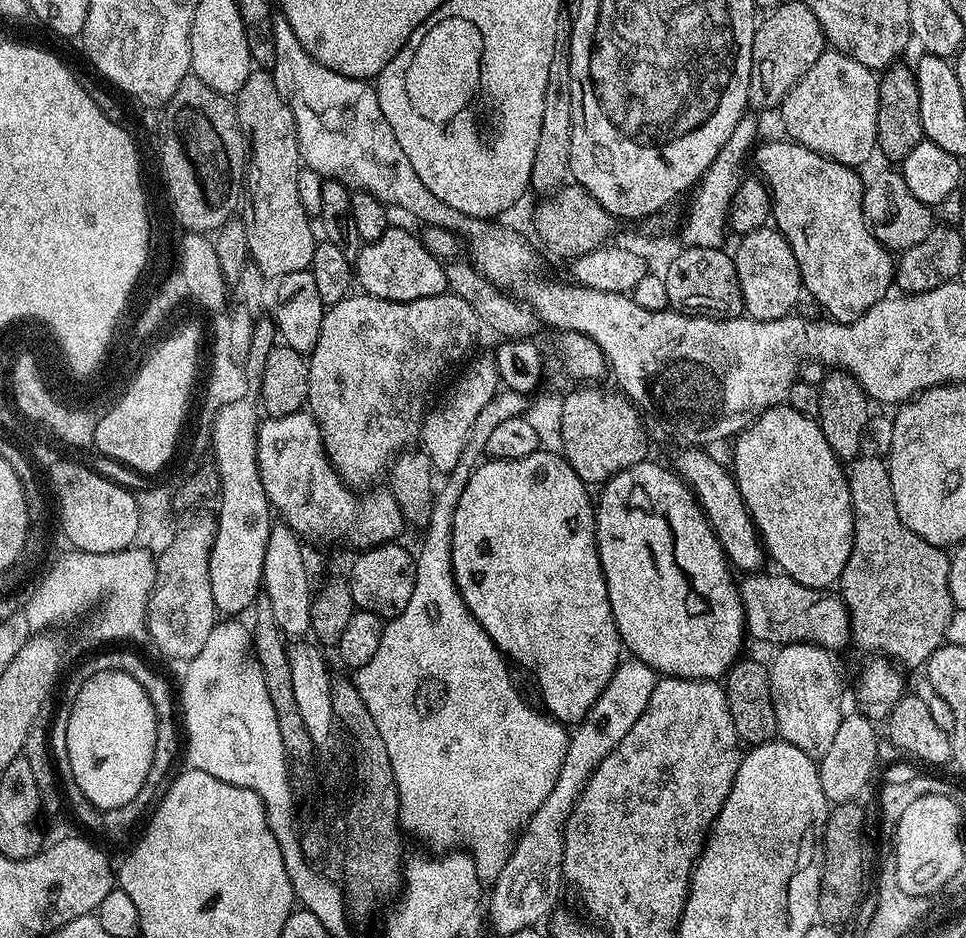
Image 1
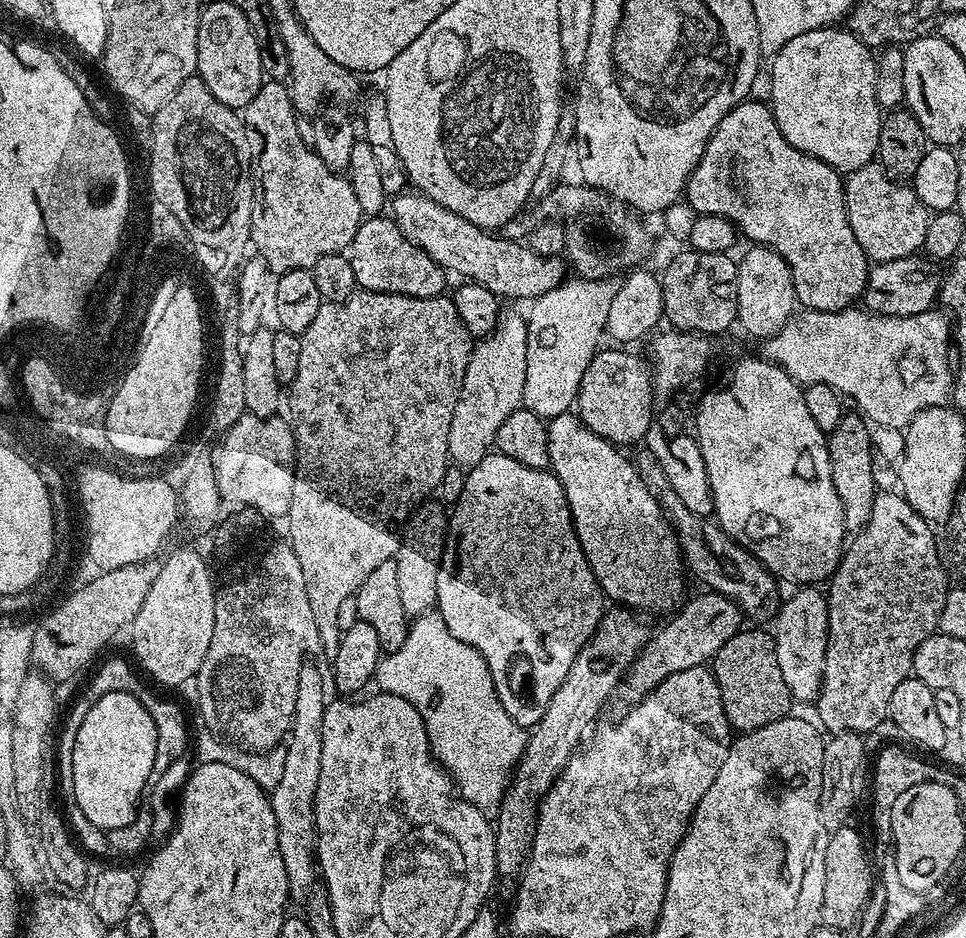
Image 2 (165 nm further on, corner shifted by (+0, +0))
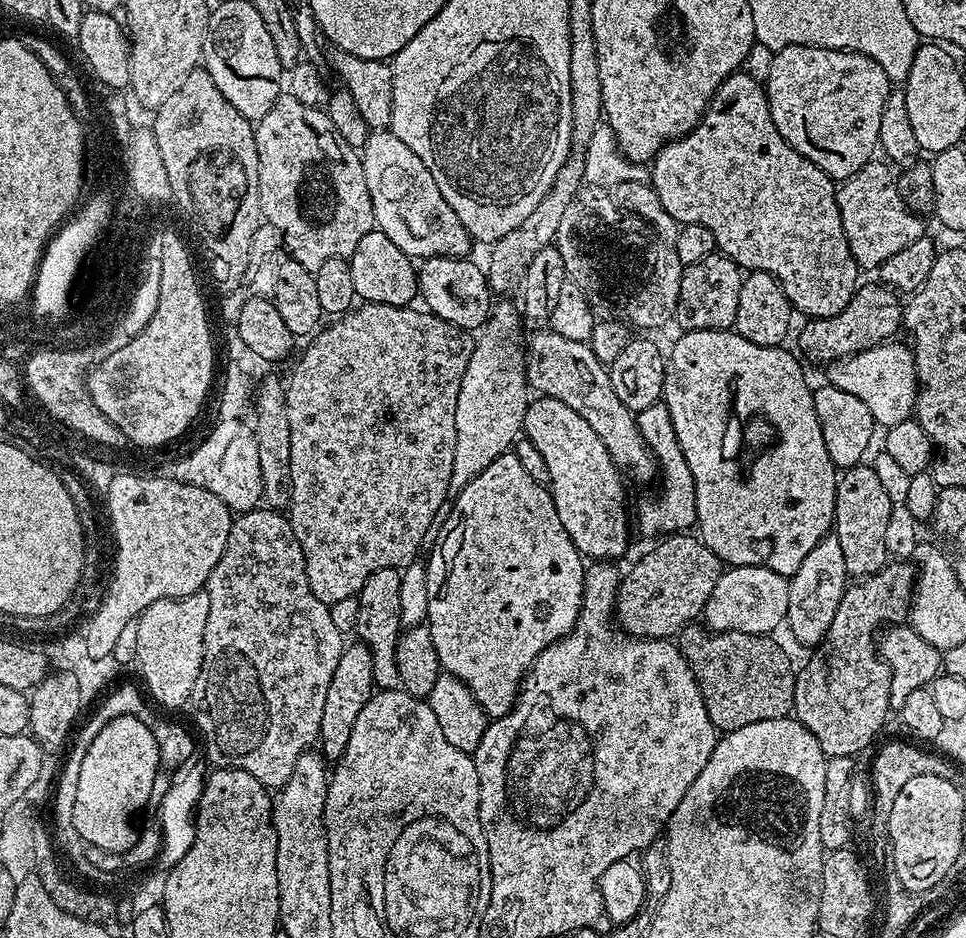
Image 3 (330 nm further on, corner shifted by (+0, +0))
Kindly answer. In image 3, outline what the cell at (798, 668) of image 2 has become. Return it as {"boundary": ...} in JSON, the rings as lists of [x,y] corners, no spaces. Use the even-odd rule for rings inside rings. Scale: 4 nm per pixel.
{"boundary":[[[829,534],[818,542],[818,546],[814,546],[814,550],[810,550],[810,554],[806,554],[802,566],[798,566],[798,570],[788,581],[790,606],[786,628],[792,631],[792,636],[798,643],[819,645],[830,630],[830,622],[834,622],[838,602],[842,602],[849,580],[842,558],[842,546],[834,534]]]}

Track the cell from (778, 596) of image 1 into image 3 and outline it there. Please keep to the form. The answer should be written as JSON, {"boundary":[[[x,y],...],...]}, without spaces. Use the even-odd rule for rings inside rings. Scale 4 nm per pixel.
{"boundary":[[[544,326],[541,332],[536,332],[527,337],[526,357],[527,357],[527,377],[528,387],[533,393],[540,396],[549,396],[558,402],[566,402],[574,414],[582,414],[586,422],[590,422],[590,430],[602,438],[602,446],[610,454],[610,458],[616,464],[616,469],[620,471],[629,481],[636,484],[648,484],[657,479],[660,475],[660,463],[656,460],[656,455],[650,450],[646,438],[642,438],[642,430],[636,421],[636,413],[631,412],[618,398],[614,390],[614,382],[609,365],[603,364],[594,354],[591,343],[574,338],[562,338],[562,334],[552,331],[551,327]]]}

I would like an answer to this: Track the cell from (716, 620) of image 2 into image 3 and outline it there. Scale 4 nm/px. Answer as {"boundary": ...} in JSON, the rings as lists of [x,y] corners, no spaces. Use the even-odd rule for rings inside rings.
{"boundary":[[[758,566],[725,567],[718,578],[718,586],[714,586],[714,594],[710,594],[704,607],[703,623],[713,632],[741,632],[759,636],[775,633],[775,628],[779,624],[781,627],[788,619],[788,581],[789,577]]]}

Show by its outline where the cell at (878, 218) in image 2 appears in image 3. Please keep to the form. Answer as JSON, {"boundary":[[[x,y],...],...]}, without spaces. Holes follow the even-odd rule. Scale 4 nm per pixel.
{"boundary":[[[873,158],[866,166],[862,166],[862,170],[850,174],[850,178],[843,180],[836,190],[838,210],[842,214],[842,230],[846,234],[850,254],[855,258],[856,267],[860,270],[879,269],[880,264],[886,262],[886,258],[898,254],[898,250],[906,250],[906,246],[910,246],[910,242],[918,242],[918,238],[925,235],[926,232],[923,222],[920,221],[923,219],[917,213],[910,211],[906,202],[902,202],[902,194],[898,194],[896,189],[896,176],[887,166],[889,167],[883,159]]]}

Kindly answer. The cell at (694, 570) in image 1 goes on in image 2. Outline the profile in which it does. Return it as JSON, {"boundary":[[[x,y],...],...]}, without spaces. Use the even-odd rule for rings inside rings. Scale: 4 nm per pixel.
{"boundary":[[[575,411],[558,414],[547,421],[547,425],[550,438],[550,470],[566,490],[566,502],[570,506],[578,542],[586,554],[586,562],[594,578],[600,584],[601,593],[609,601],[640,614],[671,613],[686,596],[686,561],[679,538],[672,531],[656,496],[638,474],[635,463],[629,457],[627,460],[617,445],[603,440],[601,436],[594,434],[594,430],[587,428]]]}

